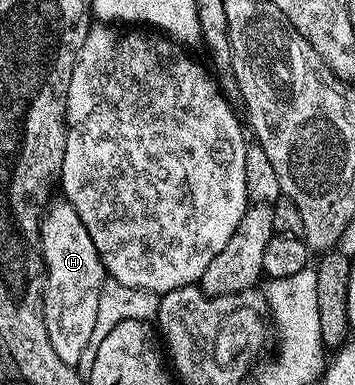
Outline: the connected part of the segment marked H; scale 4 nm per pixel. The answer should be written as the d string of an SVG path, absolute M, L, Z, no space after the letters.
M53 202L40 221L40 249L44 252L44 264L48 270L44 286L44 316L50 343L58 357L62 357L66 365L79 368L82 353L86 353L86 345L90 345L90 337L96 335L98 297L106 282L106 272L86 225L82 225L82 217L78 217L68 202L59 202Z

